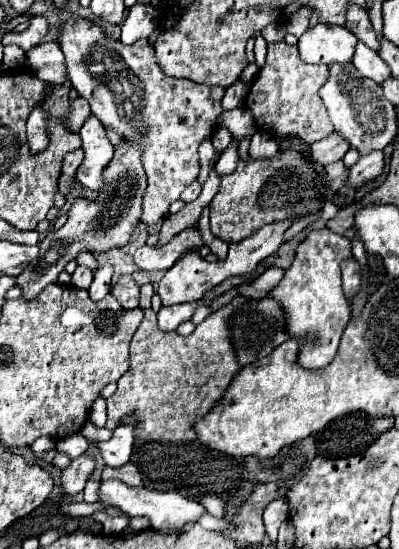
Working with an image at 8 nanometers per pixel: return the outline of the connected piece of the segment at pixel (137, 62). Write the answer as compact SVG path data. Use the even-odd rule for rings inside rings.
M84 18L66 20L60 48L66 56L70 82L90 102L92 114L142 150L148 188L142 198L140 222L146 226L160 224L168 216L168 206L198 178L198 146L218 130L216 120L224 112L222 96L226 88L166 76L158 66L150 40L126 46ZM138 98L142 98L140 108Z

